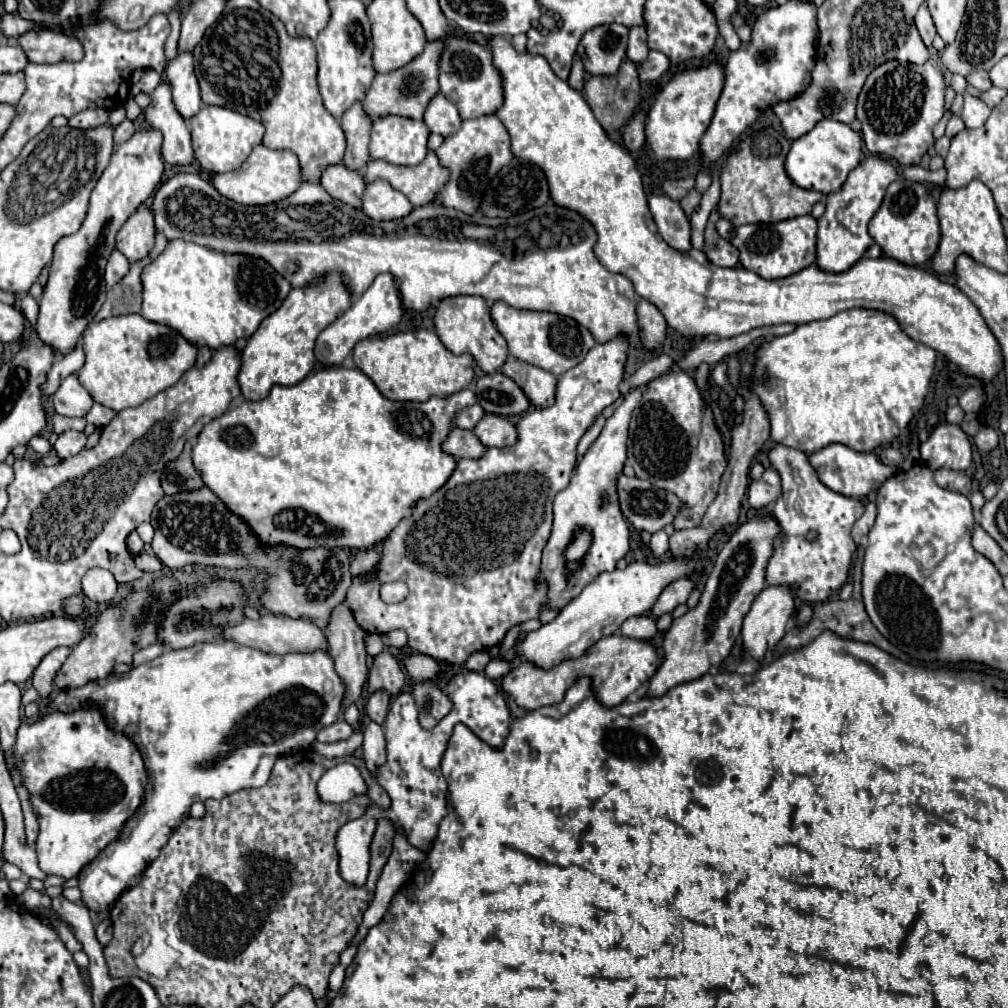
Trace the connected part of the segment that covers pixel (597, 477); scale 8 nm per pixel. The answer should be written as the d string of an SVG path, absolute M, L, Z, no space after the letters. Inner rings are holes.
M632 389L622 405L612 413L610 419L606 419L606 425L600 433L600 437L592 443L588 453L580 459L578 467L572 473L570 485L560 491L554 499L554 527L552 535L544 547L542 555L542 573L540 577L548 581L548 605L554 609L566 607L574 597L580 595L580 591L592 583L598 573L602 571L614 571L616 561L622 559L630 549L630 531L628 521L622 517L618 507L618 495L616 495L616 477L622 473L624 461L626 461L626 439L628 439L628 423L632 417L634 407L638 405L642 393ZM576 531L590 531L592 543L586 555L580 561L578 571L570 571L564 559L566 547L572 543Z

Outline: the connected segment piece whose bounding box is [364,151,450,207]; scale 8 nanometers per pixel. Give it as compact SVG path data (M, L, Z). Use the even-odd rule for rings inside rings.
M428 151L426 159L414 167L392 165L386 161L370 161L364 173L366 181L386 179L394 189L402 191L414 207L430 203L438 191L448 183L450 171L438 163L434 151Z

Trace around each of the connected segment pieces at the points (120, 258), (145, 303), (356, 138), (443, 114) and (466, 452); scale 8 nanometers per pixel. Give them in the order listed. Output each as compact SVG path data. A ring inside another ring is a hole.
M114 251L108 259L108 265L106 265L106 275L104 275L106 283L108 285L118 283L128 273L128 269L130 269L130 261L120 251Z
M184 239L168 241L166 249L142 269L142 317L160 325L168 325L180 331L196 347L208 345L212 349L220 345L236 343L242 337L250 337L262 319L274 313L286 299L292 285L276 273L264 259L238 253L222 253L210 247L188 243Z
M362 101L354 103L350 109L344 111L340 117L342 129L346 133L346 155L344 155L344 165L350 169L362 169L370 161L368 153L368 141L370 141L370 129L372 129L372 119L366 115Z
M436 93L430 99L430 103L426 105L424 123L428 125L430 133L438 133L442 137L448 137L454 131L458 131L462 119L458 115L458 109L450 101L442 93Z
M450 429L450 435L446 435L446 439L442 443L442 451L446 451L448 455L452 455L456 459L462 459L462 457L478 459L484 455L486 447L478 441L478 437L472 431Z

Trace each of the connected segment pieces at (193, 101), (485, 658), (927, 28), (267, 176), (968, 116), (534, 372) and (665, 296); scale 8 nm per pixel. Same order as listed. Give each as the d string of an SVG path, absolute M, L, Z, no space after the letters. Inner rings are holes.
M178 51L178 55L166 63L166 79L172 85L176 109L184 119L196 115L202 107L200 87L194 75L192 51Z
M480 651L480 653L474 653L468 661L466 661L466 669L468 671L484 671L486 663L490 661L490 653L488 651Z
M926 3L920 5L920 9L918 9L914 21L916 21L916 27L918 27L920 37L922 37L922 41L926 43L926 47L934 51L934 47L932 47L932 39L934 39L934 35L936 35L936 27L934 27L934 23L932 23L932 17L930 17L930 11L928 11Z
M256 145L250 153L250 157L242 163L238 171L230 173L216 173L210 177L214 187L218 189L220 195L226 195L228 199L242 203L242 205L266 205L266 203L276 203L280 199L290 197L302 183L300 177L300 163L298 157L290 151L274 151L264 145Z
M964 93L964 107L962 107L962 121L966 123L966 127L974 129L974 127L982 127L991 113L991 109L978 97Z
M508 357L506 363L500 367L500 371L522 387L522 391L526 393L526 397L532 401L534 407L542 409L542 407L550 407L554 403L558 381L548 371L534 367L526 361L514 359L514 357Z
M490 35L486 41L486 47L492 55L494 67L502 75L502 91L504 91L504 103L496 111L498 119L504 123L504 127L510 133L512 141L512 153L514 157L522 161L530 161L542 167L548 179L550 197L558 207L566 207L572 211L578 211L584 219L588 219L598 235L598 241L594 245L594 253L598 261L612 273L626 275L636 293L650 303L654 303L660 313L664 315L666 323L678 331L680 335L688 337L704 337L708 333L716 333L720 339L736 337L742 333L748 333L754 327L764 325L780 325L780 323L810 323L818 319L828 319L836 315L838 311L854 309L854 307L866 307L866 309L878 309L884 313L890 313L898 319L902 329L918 343L924 343L932 347L934 351L946 355L950 363L954 363L964 375L974 377L982 381L982 385L992 383L992 379L1002 371L1004 357L1000 351L1000 345L982 319L978 307L956 287L950 283L940 281L938 277L922 271L920 267L904 265L890 257L880 259L860 259L852 269L840 275L826 273L818 269L816 265L810 265L790 277L766 281L754 271L748 271L744 267L716 267L706 259L702 251L690 249L690 251L674 251L660 235L658 227L650 215L646 193L642 185L642 177L636 169L634 159L630 157L628 149L614 143L602 125L596 121L592 109L580 95L580 91L572 89L566 81L562 81L548 65L548 61L542 55L532 55L528 51L518 53L514 45L510 43L510 37L504 35Z

